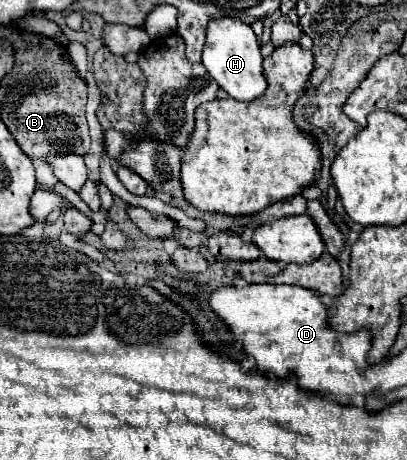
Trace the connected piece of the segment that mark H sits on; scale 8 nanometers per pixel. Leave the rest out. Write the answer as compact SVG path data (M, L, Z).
M218 18L208 22L206 44L202 50L202 64L206 66L208 74L220 84L220 88L236 100L254 100L266 90L258 38L254 36L248 24L236 18Z

